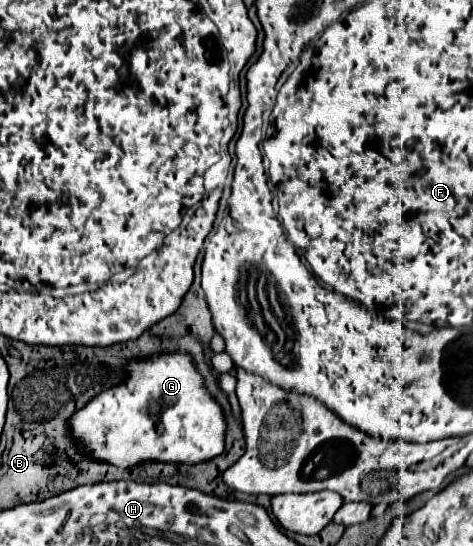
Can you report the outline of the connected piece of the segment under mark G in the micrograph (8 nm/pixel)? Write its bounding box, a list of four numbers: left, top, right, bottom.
[70,354,224,468]

